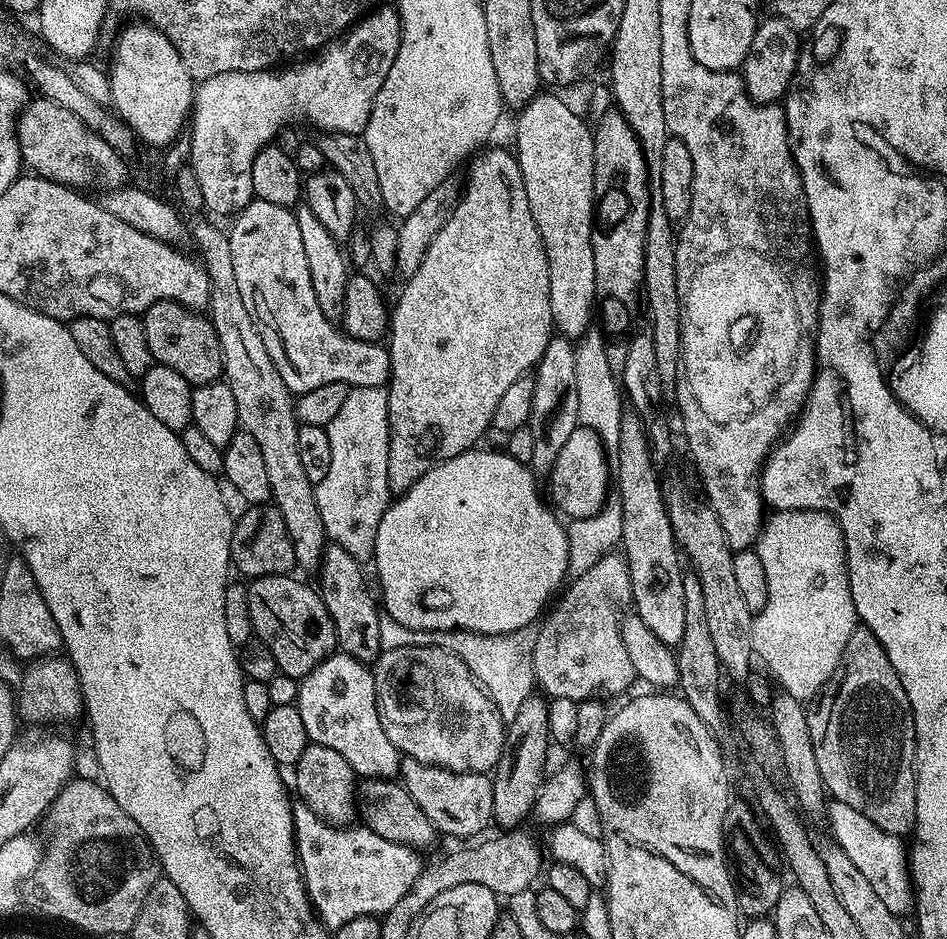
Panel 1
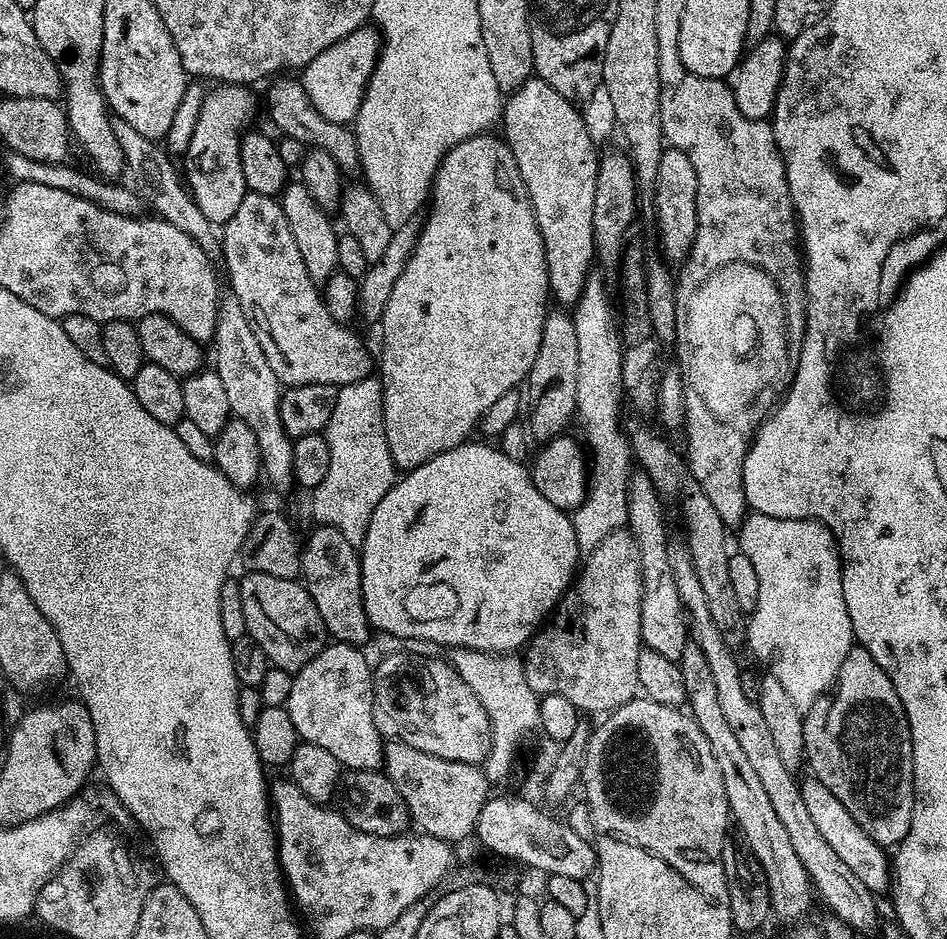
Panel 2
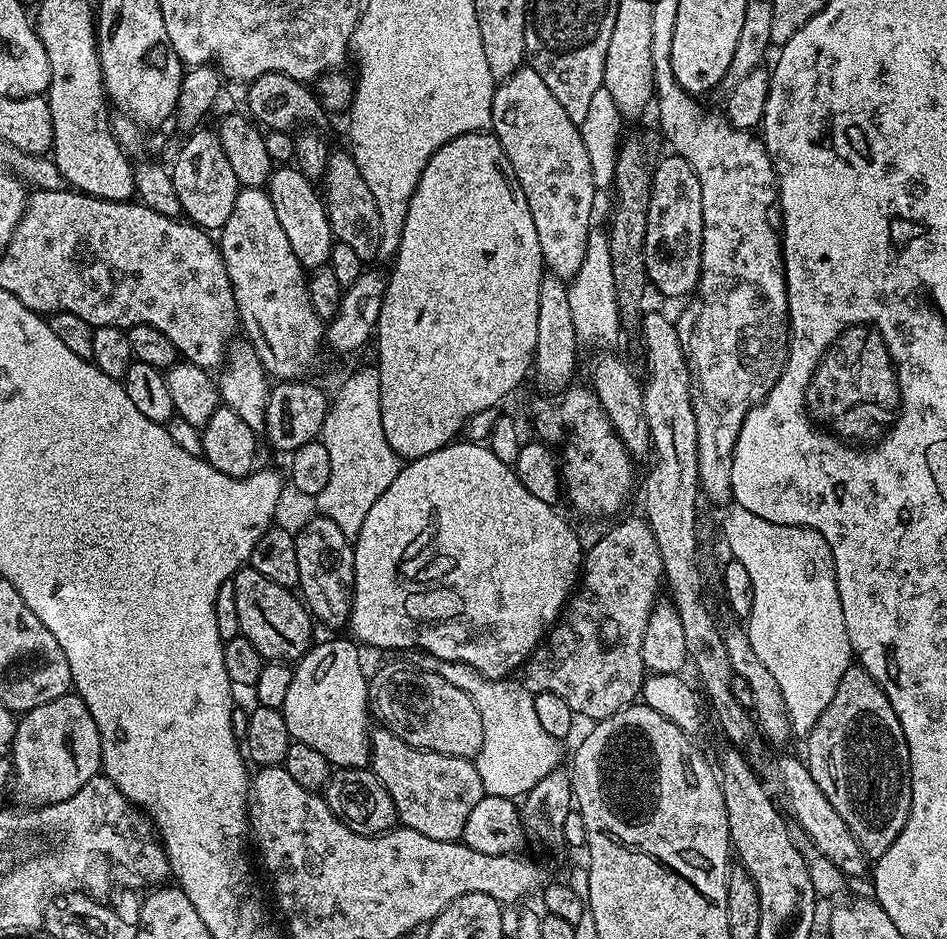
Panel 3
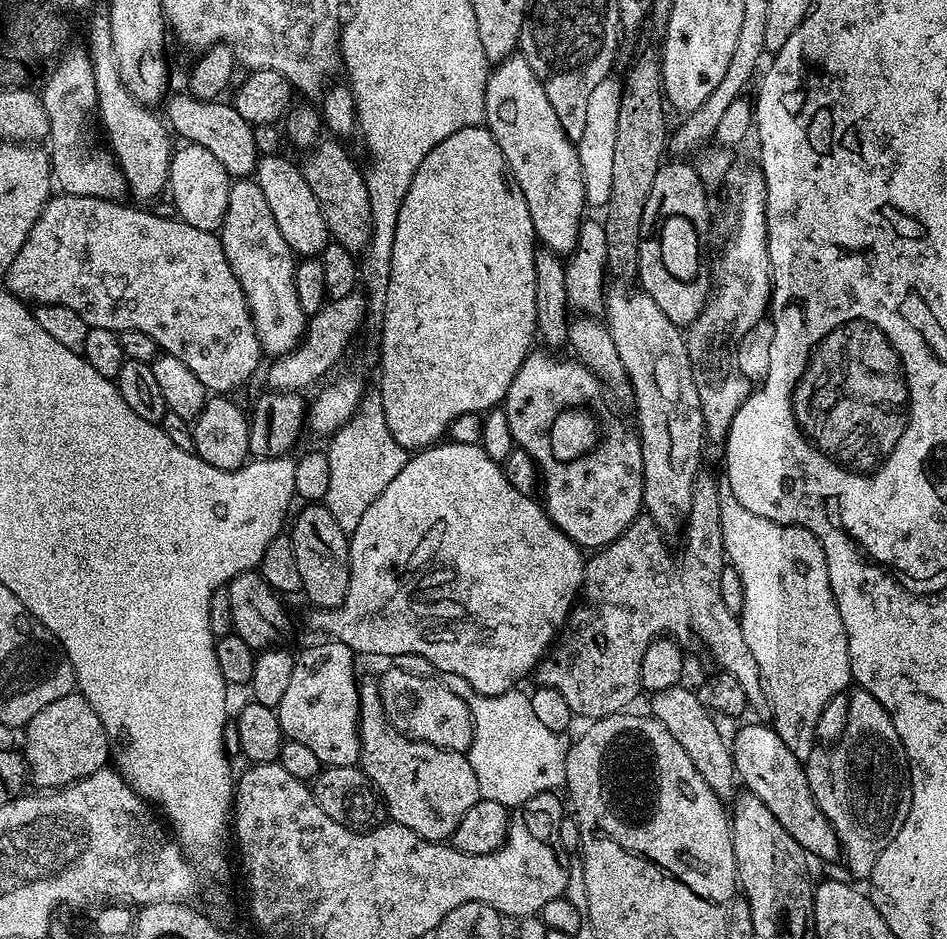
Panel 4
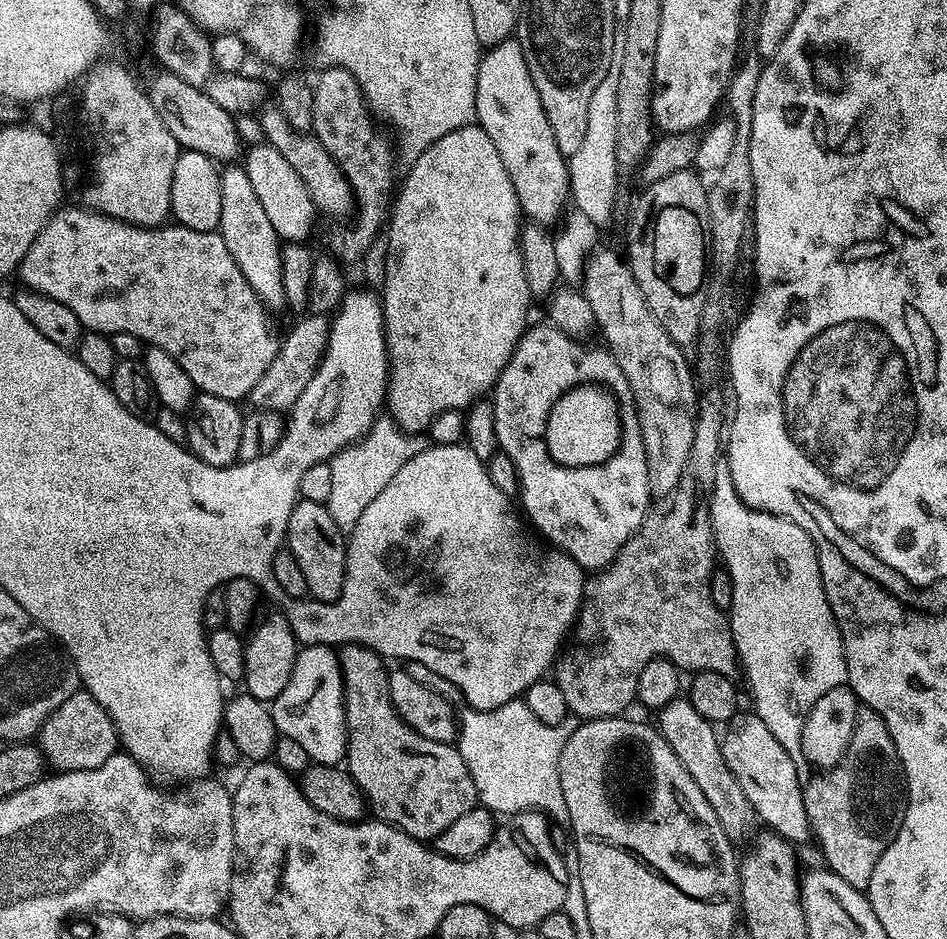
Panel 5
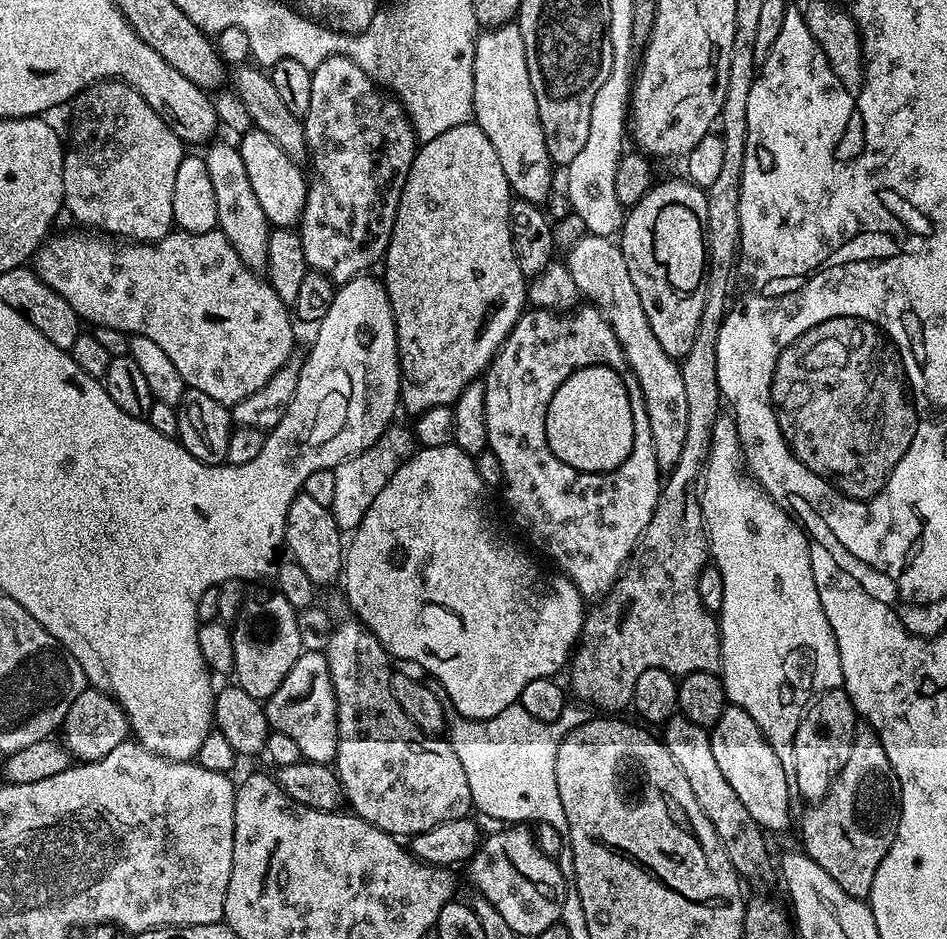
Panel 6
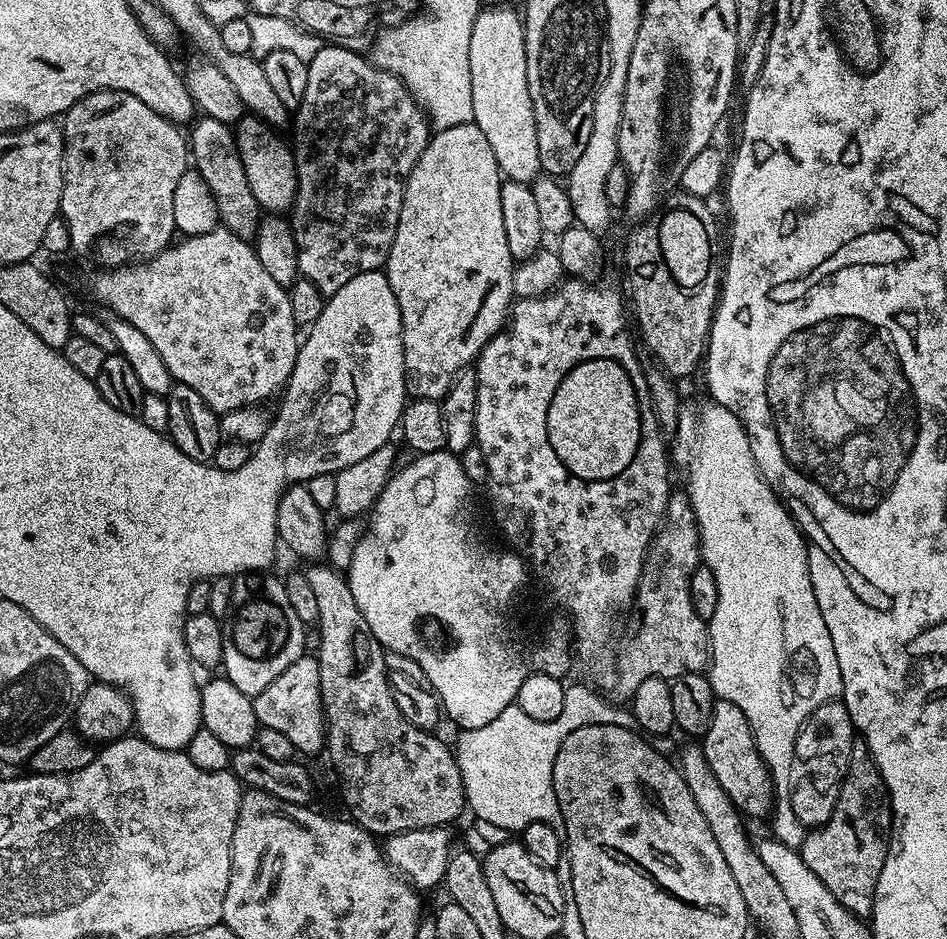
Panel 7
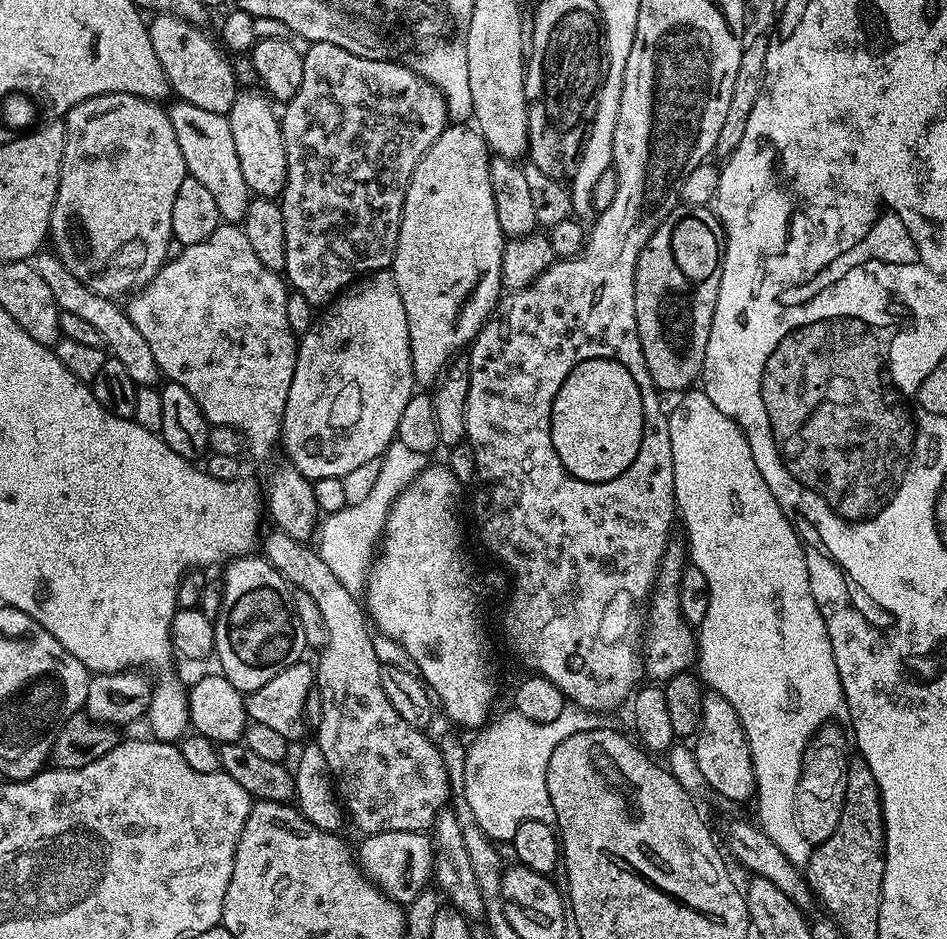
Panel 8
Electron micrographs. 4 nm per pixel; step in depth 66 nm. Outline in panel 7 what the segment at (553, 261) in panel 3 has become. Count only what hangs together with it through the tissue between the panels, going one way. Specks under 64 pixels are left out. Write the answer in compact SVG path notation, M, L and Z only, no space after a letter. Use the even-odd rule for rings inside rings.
M481 7L476 15L474 30L470 30L470 94L474 98L472 123L486 134L494 158L498 158L501 173L507 179L523 184L532 184L541 175L538 154L538 130L534 122L534 106L530 102L530 90L526 78L528 44L524 40L524 22L519 11L512 8Z

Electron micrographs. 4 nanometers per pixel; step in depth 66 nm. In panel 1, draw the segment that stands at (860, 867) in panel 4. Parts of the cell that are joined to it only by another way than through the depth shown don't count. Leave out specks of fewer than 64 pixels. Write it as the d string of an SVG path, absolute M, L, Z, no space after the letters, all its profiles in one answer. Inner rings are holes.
M857 626L850 634L840 668L844 677L831 707L829 719L832 724L827 726L825 741L820 740L816 747L824 787L832 800L846 802L848 808L870 818L874 826L903 837L904 832L911 833L916 826L916 727L906 690L894 666L890 666L882 642L878 642L872 631L863 626Z

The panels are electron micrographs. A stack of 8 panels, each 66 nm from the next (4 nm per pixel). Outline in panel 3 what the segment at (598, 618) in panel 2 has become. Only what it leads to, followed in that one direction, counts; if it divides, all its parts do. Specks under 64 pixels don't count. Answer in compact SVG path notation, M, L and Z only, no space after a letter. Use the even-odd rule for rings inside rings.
M646 522L639 523L614 525L605 536L593 542L589 552L587 549L583 553L578 591L571 597L570 607L549 628L548 635L522 665L522 683L529 692L558 694L577 717L585 716L588 722L599 722L627 708L642 692L642 634L658 603L656 595L662 592L664 567L650 526Z

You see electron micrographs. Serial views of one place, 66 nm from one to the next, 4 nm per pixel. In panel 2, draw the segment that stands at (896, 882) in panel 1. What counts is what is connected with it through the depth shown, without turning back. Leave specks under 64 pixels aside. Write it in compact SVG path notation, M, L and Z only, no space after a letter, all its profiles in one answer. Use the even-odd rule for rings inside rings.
M815 778L807 779L799 781L802 802L806 804L806 810L810 813L814 826L818 826L822 838L826 838L826 843L834 849L834 854L838 854L838 858L842 858L842 862L850 866L851 872L862 881L862 886L869 888L873 894L887 893L890 888L889 853L878 842L874 842L874 838L870 838L866 830L858 826L858 822L854 822L842 802L838 802L838 798L834 798L834 794L830 794L830 790L822 786L822 782Z

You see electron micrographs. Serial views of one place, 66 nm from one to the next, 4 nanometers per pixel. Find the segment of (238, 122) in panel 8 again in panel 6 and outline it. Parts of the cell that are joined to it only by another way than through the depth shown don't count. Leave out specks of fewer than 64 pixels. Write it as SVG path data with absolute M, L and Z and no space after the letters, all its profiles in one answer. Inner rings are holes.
M253 127L239 137L238 147L242 154L242 162L246 166L246 174L250 178L250 186L254 186L258 206L262 206L262 210L268 215L269 225L295 225L306 206L308 176L305 169L303 172L297 161L290 159L286 151L276 145L270 135L257 127Z

